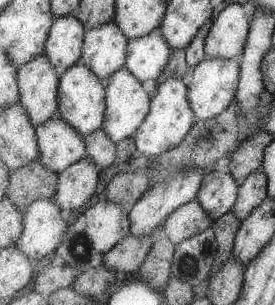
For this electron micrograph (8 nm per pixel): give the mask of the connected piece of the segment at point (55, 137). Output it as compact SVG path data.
M56 115L37 126L39 159L53 171L61 173L87 154L85 137L67 120Z

